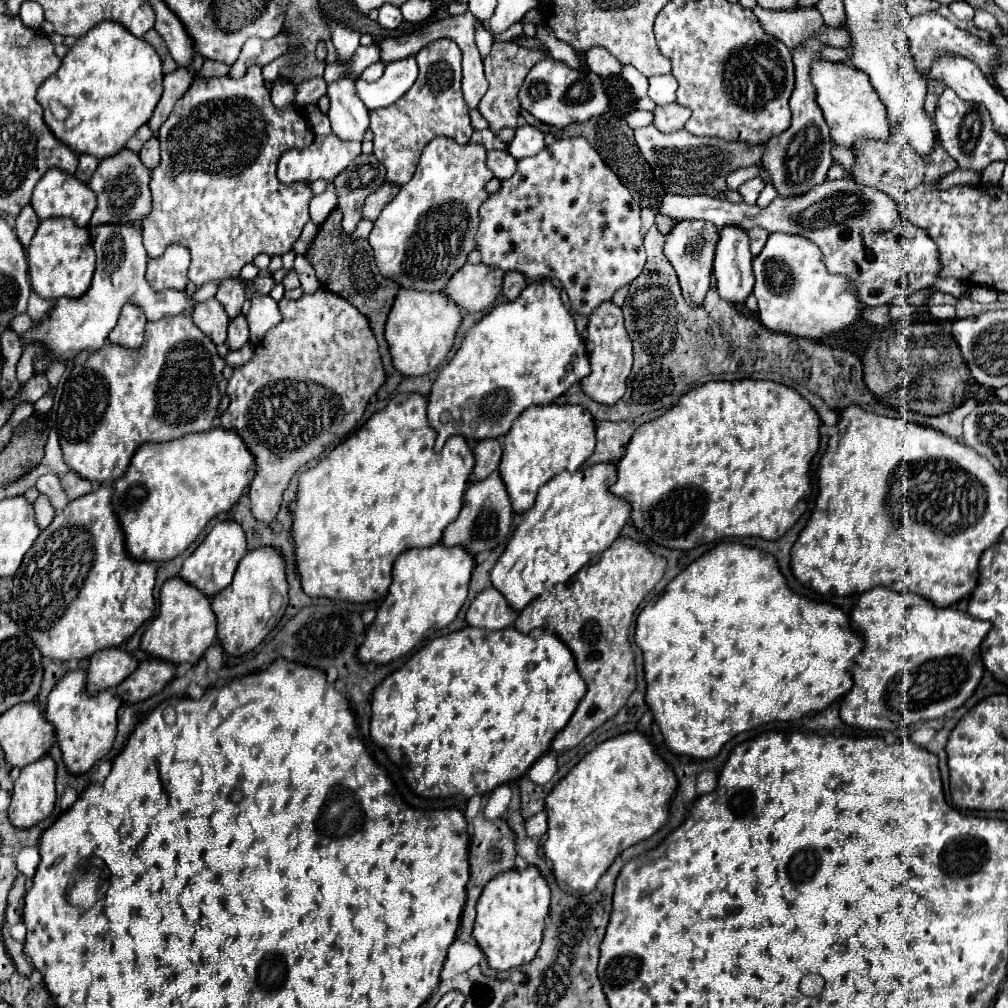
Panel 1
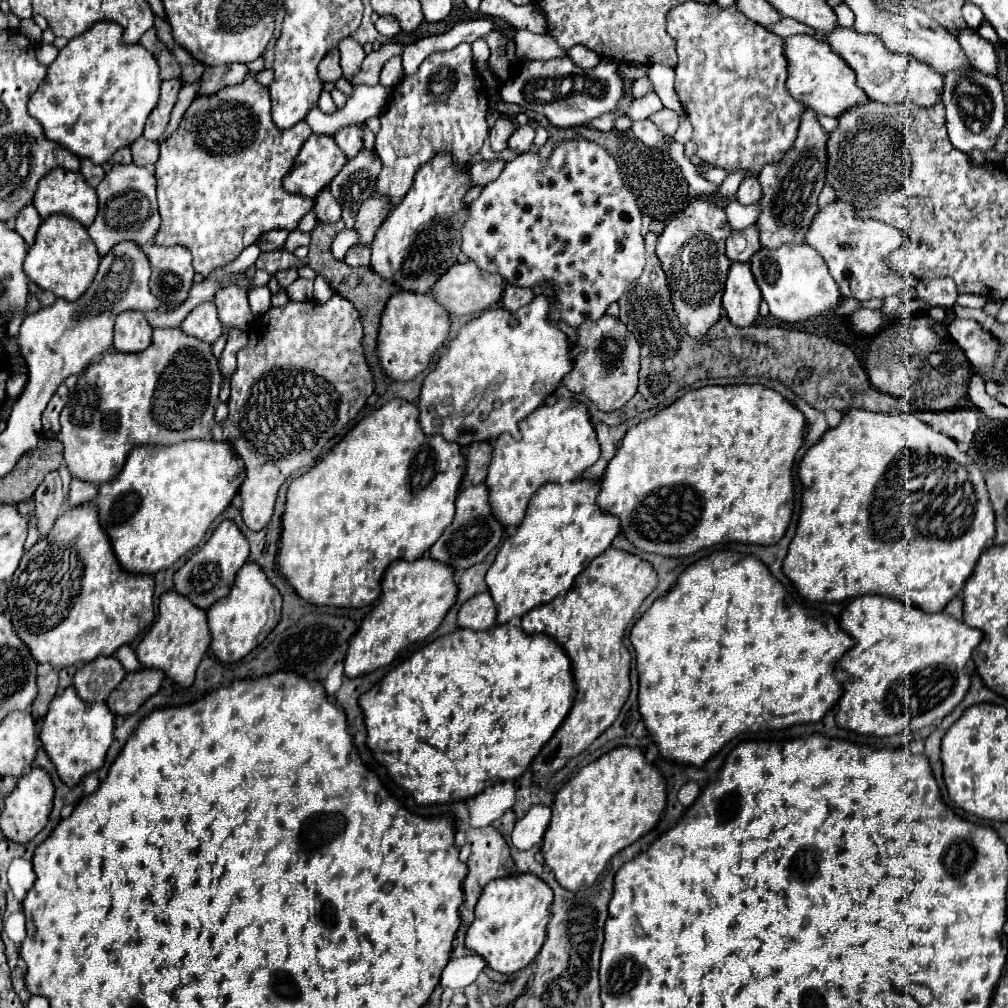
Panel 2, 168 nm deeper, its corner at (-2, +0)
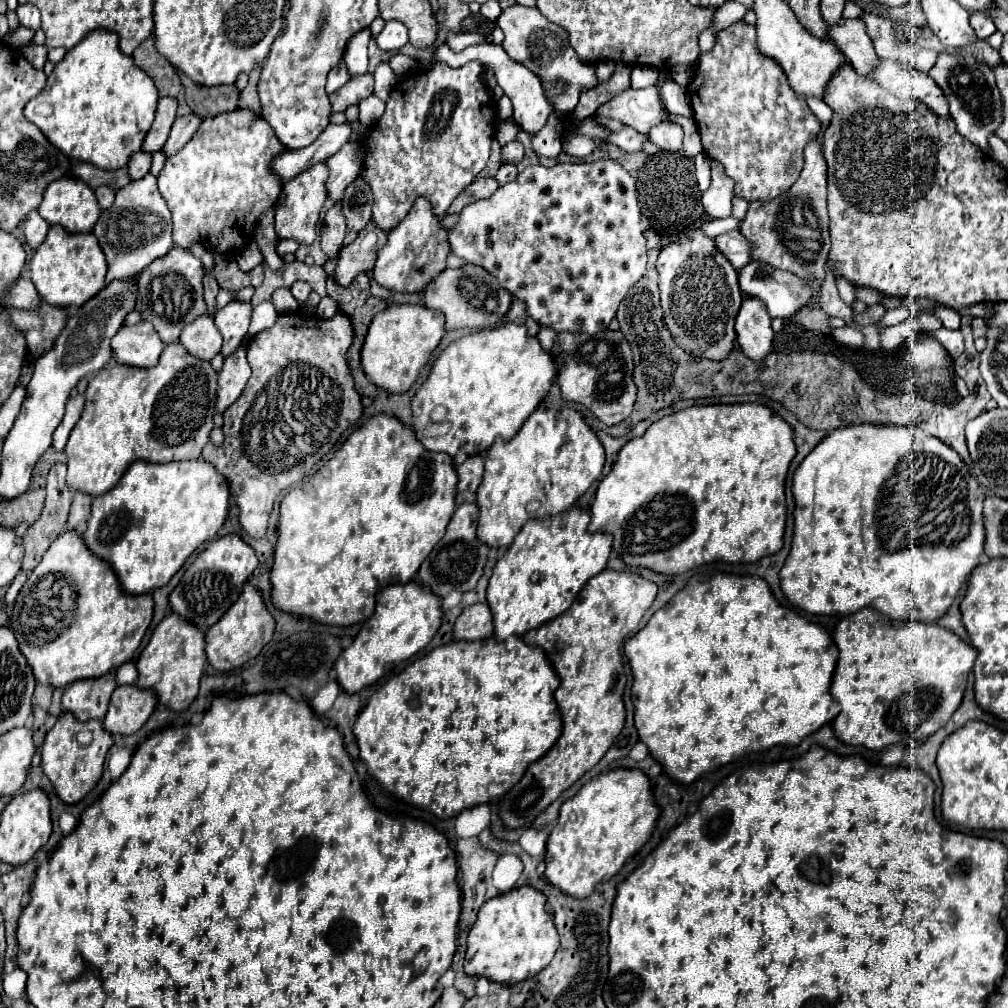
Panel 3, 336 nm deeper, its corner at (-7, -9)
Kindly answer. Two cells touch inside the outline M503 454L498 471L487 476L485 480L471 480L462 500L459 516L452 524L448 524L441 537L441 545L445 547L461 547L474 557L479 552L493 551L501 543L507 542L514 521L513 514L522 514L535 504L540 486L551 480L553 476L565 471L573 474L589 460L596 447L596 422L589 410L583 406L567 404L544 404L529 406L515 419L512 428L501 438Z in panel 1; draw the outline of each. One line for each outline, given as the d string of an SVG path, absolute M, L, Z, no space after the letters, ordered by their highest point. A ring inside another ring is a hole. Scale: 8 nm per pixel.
M544 404L529 406L501 438L503 454L499 474L507 489L513 512L522 514L535 504L540 486L565 471L573 474L589 460L596 447L596 422L583 406Z
M499 471L493 472L485 480L471 480L468 488L465 489L459 516L445 528L443 537L441 537L441 545L461 547L474 557L479 552L493 551L509 539L511 530L513 530L513 514L513 507Z

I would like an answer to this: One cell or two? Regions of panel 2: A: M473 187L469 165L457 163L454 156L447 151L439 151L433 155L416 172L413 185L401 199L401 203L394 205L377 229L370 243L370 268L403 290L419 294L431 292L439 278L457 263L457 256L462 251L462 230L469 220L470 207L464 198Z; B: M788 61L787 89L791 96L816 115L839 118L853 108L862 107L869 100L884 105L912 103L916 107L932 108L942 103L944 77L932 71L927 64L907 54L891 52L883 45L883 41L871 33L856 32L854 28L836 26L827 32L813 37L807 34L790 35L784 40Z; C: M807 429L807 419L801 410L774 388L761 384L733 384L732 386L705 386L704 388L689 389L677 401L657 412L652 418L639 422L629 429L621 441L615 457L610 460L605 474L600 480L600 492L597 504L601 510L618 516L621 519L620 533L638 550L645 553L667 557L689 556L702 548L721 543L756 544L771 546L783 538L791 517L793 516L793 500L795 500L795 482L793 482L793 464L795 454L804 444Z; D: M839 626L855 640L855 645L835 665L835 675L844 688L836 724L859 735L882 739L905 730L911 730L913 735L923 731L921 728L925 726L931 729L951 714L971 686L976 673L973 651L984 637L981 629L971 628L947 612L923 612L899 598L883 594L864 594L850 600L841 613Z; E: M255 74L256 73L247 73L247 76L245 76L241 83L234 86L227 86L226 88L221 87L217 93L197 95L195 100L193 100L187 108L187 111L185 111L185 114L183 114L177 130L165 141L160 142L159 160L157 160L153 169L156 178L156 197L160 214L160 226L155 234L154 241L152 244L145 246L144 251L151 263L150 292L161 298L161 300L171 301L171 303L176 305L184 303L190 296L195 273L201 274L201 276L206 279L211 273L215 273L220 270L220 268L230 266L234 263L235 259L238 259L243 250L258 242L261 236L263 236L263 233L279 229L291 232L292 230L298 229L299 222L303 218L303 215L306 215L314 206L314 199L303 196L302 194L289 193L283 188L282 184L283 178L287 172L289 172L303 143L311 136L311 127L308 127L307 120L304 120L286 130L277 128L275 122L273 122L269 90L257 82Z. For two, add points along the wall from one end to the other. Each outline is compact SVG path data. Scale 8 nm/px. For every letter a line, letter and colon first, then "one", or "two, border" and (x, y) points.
A: one
B: two, border (819, 36), (851, 68), (854, 72), (856, 83), (870, 99)
C: one
D: one
E: two, border (153, 243), (163, 246), (170, 244), (183, 245), (191, 254), (191, 265), (196, 272)

